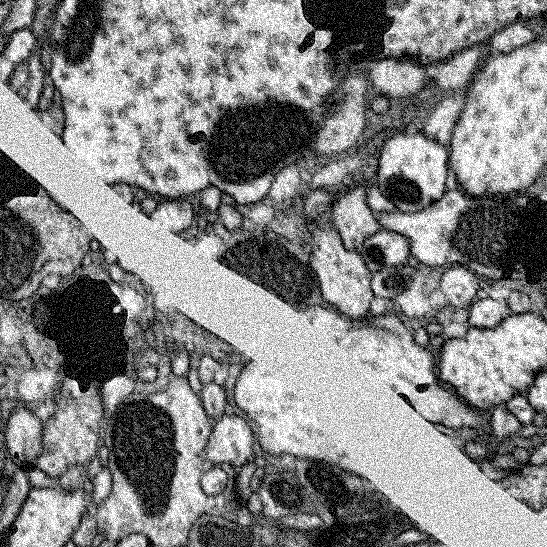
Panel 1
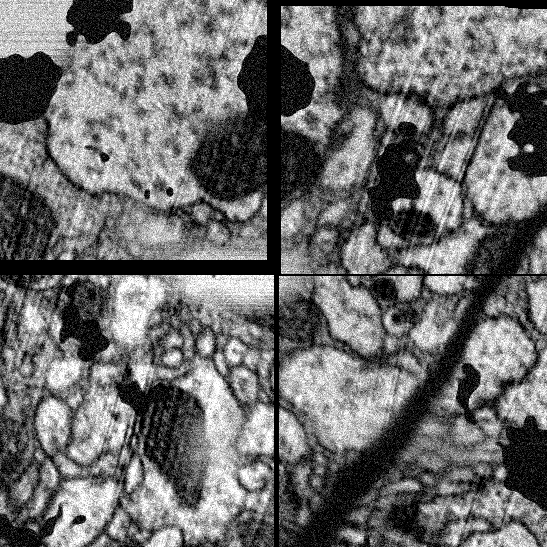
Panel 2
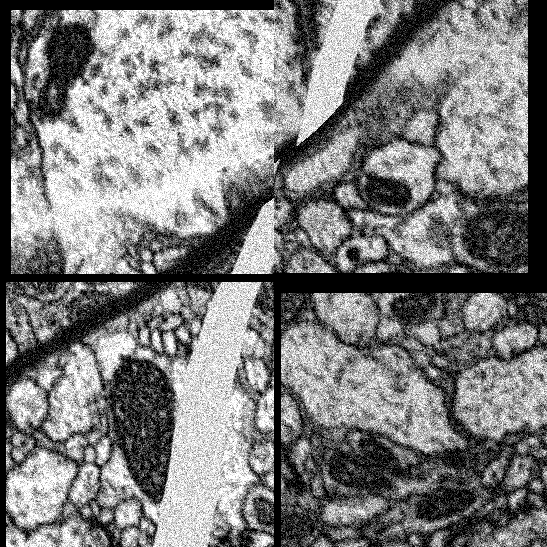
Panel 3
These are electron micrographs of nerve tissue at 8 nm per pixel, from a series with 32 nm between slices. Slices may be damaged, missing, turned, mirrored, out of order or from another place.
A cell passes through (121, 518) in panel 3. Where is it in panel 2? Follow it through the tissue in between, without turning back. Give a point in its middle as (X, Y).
(170, 538)

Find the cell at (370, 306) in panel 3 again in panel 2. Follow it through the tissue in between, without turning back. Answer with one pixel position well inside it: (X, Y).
(353, 314)

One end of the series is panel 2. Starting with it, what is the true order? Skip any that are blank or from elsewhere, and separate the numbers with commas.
2, 1, 3

